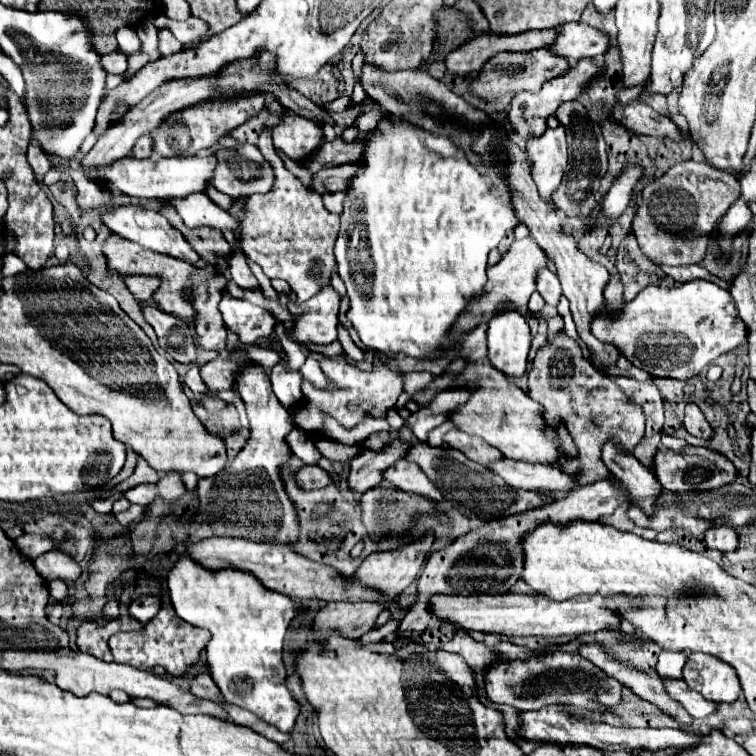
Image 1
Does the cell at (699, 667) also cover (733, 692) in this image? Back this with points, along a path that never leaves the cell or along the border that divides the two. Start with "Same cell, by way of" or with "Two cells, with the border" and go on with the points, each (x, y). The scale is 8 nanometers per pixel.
Same cell, by way of (701, 664), (718, 667), (718, 679)

